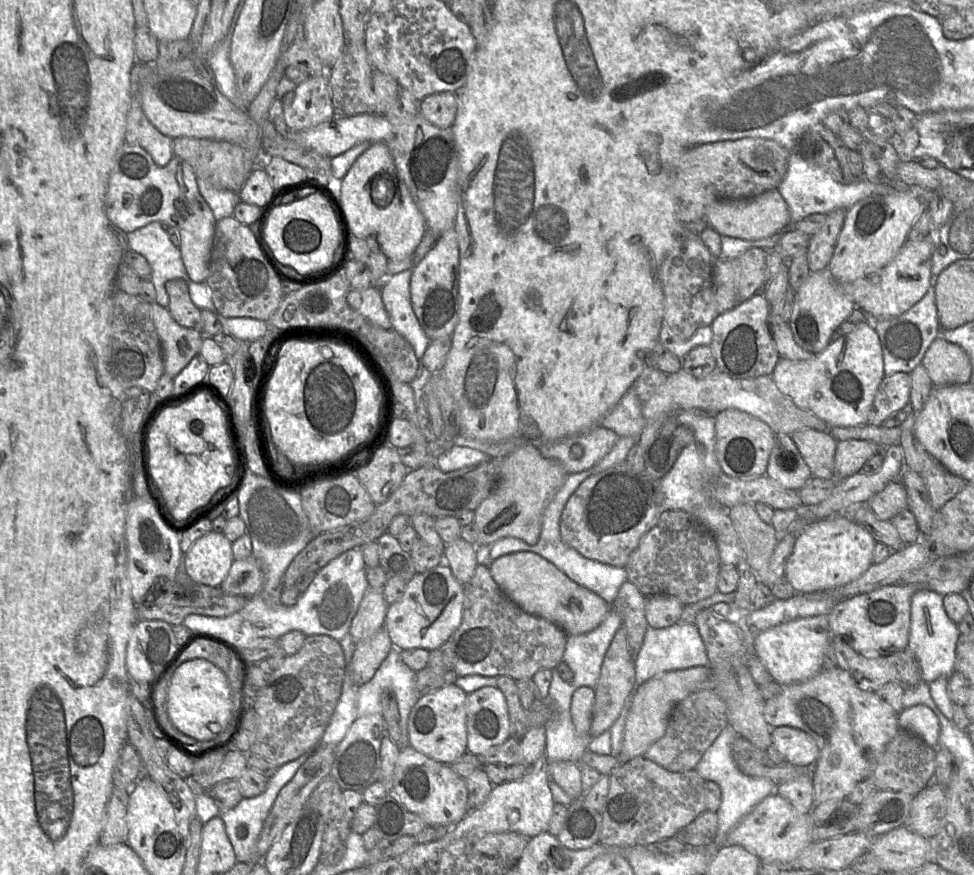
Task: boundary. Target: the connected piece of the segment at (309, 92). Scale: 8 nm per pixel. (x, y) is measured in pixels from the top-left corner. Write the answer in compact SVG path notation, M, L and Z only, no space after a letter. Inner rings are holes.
M328 74L309 77L297 85L295 94L293 102L283 106L289 131L313 128L334 118Z

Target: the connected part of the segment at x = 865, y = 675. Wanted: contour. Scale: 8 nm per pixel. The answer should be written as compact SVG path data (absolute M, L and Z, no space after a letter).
M833 637L833 651L836 656L837 666L849 672L862 690L876 692L888 682L897 682L904 688L910 688L922 681L920 665L908 647L890 655L867 657L855 651L841 638Z

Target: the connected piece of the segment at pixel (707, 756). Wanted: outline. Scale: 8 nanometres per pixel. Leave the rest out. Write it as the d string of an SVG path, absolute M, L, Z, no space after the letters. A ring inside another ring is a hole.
M728 724L704 753L695 767L695 770L702 778L716 782L721 789L722 802L716 812L718 816L718 833L715 839L715 848L717 849L726 845L725 839L728 833L740 820L776 789L776 784L770 779L747 776L737 768L731 756L732 744L737 736L740 735Z

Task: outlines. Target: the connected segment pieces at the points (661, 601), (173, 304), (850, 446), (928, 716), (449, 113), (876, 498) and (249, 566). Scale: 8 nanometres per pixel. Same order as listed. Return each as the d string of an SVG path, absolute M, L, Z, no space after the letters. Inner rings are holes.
M654 595L646 598L645 616L650 627L669 627L681 618L684 604L675 596Z
M179 279L168 281L166 290L170 298L168 311L174 320L183 327L203 333L201 310L191 301L186 283Z
M838 440L834 456L834 475L845 478L860 471L865 461L883 449L872 441Z
M916 705L904 709L898 715L898 722L901 730L918 736L934 749L939 747L939 720L927 706Z
M461 87L459 90L456 90L455 92L439 92L439 93L434 93L431 95L426 96L423 98L420 102L420 113L421 115L431 124L439 127L439 128L451 128L455 117L457 113L457 108L458 108L458 95L459 91L462 89Z
M895 480L867 501L868 507L881 520L891 520L908 507L906 489L901 481Z
M253 557L234 560L227 576L220 587L231 596L254 597L263 587L263 572L258 561Z

